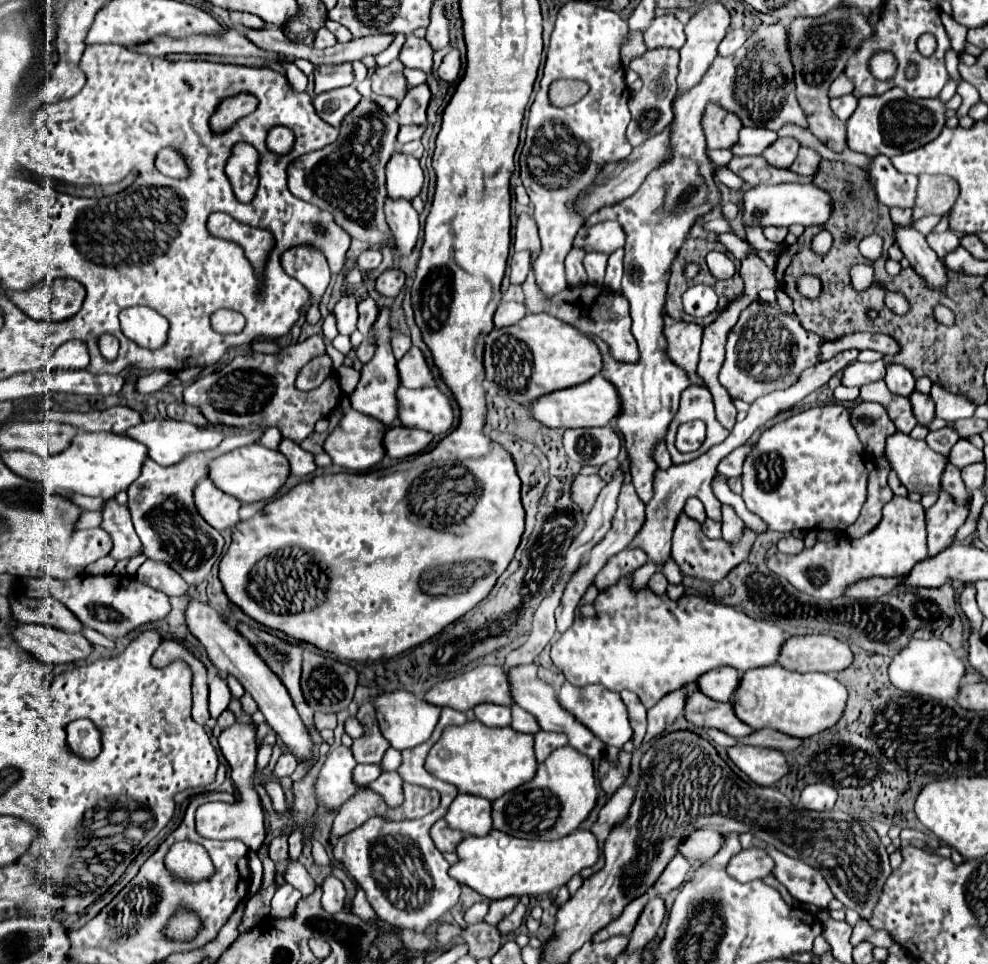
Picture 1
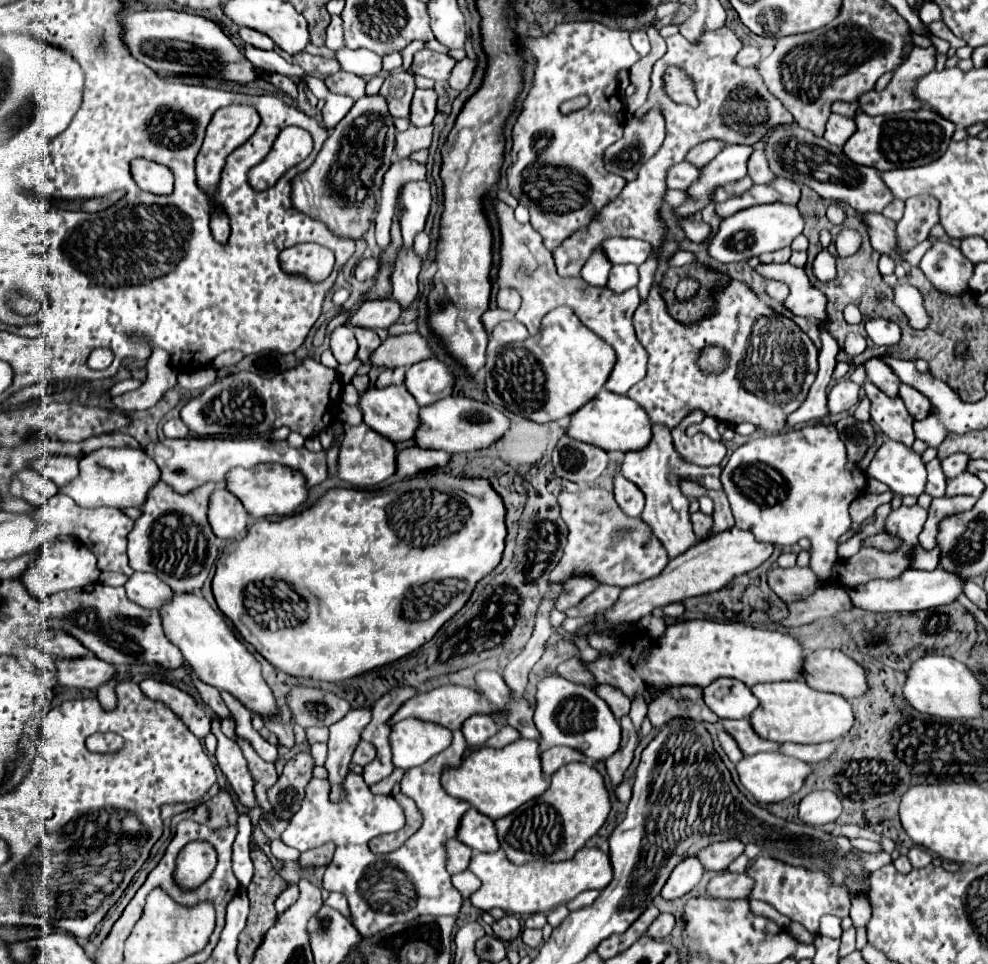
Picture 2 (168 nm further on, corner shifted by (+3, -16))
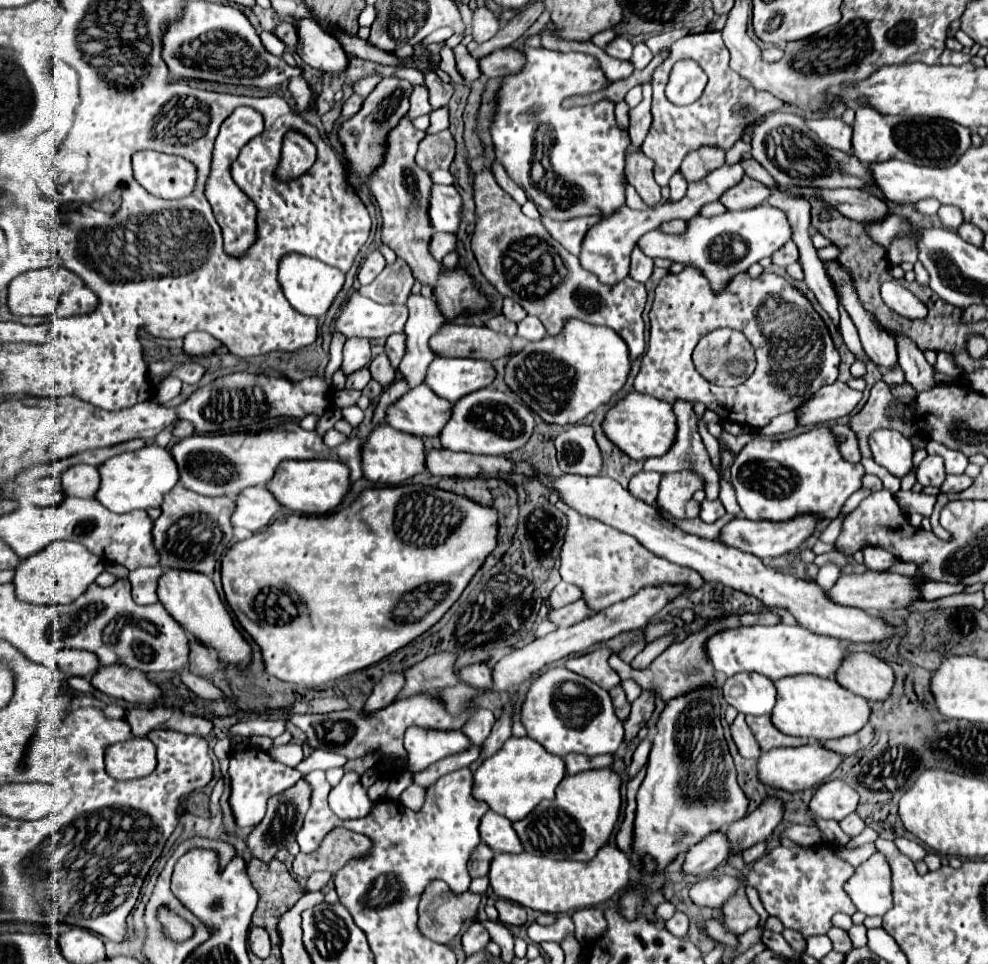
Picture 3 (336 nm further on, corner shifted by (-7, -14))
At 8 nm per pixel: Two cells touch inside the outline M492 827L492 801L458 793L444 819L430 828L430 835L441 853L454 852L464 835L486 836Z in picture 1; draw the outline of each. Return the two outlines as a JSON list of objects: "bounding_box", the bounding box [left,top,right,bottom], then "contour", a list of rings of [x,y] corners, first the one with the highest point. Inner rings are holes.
[{"bounding_box":[444,793,493,836],"contour":[[[458,793],[444,819],[450,828],[464,832],[464,835],[486,836],[493,827],[492,801]]]},{"bounding_box":[430,819,464,853],"contour":[[[445,819],[437,820],[430,828],[430,835],[441,853],[454,852],[456,846],[464,839],[464,832],[458,832],[457,829],[450,828]]]}]

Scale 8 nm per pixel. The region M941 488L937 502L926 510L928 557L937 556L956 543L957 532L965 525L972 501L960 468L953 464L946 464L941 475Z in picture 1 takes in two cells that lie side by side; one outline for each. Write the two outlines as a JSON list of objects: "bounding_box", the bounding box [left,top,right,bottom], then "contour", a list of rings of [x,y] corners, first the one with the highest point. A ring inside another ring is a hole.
[{"bounding_box":[941,463,972,504],"contour":[[[950,463],[946,464],[945,472],[941,475],[941,488],[944,492],[948,492],[957,504],[971,504],[972,495],[970,495],[970,491],[965,487],[960,468],[957,468],[957,466]]]},{"bounding_box":[926,489,969,557],"contour":[[[941,489],[937,502],[926,510],[928,557],[937,556],[956,543],[957,532],[965,525],[969,507],[957,504],[948,492]]]}]

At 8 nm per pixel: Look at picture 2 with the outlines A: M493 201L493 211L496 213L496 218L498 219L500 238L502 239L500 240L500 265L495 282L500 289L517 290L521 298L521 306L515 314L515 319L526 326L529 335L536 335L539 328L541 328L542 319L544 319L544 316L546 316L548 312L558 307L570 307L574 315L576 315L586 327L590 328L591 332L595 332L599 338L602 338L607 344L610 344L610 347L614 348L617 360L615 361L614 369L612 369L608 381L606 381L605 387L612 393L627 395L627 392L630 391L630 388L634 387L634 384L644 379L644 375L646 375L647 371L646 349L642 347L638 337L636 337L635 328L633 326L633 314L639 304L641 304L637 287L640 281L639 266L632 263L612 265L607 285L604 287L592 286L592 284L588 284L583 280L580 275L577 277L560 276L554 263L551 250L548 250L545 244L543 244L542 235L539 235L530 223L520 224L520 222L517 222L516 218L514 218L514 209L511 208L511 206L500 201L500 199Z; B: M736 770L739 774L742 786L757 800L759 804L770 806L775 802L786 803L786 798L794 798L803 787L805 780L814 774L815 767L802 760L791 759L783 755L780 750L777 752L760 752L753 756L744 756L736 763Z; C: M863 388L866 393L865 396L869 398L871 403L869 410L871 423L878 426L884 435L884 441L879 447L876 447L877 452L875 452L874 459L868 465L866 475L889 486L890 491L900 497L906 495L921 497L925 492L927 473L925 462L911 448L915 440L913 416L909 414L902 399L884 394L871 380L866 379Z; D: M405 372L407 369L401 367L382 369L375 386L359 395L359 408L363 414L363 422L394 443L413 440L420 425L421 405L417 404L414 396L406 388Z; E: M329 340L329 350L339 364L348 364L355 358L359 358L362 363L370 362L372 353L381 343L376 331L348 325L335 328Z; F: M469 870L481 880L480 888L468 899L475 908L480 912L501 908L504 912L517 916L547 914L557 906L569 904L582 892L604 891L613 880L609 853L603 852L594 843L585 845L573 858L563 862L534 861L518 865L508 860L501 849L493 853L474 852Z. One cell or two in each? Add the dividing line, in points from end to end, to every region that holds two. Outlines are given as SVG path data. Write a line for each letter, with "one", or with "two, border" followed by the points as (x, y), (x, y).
A: two, border (606, 285), (618, 293), (629, 287), (636, 287)
B: one
C: two, border (884, 438), (897, 440), (910, 447)
D: two, border (404, 384), (392, 384), (383, 388), (374, 386)
E: two, border (353, 327), (354, 337), (358, 344), (357, 357)
F: one

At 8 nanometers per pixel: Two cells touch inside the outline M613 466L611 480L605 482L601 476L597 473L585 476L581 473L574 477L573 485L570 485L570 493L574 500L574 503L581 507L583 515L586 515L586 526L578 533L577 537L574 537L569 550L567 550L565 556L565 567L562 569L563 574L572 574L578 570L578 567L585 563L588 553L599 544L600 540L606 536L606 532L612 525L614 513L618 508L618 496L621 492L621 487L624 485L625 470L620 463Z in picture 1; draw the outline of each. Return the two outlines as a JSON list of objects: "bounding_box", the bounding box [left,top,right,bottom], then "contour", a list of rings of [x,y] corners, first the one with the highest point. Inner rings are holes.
[{"bounding_box":[563,463,625,574],"contour":[[[620,463],[613,466],[611,480],[601,489],[593,509],[586,515],[586,526],[574,537],[565,556],[563,574],[572,574],[585,563],[588,553],[606,536],[618,508],[618,496],[624,485],[625,470]]]},{"bounding_box":[570,473,607,515],"contour":[[[579,473],[577,477],[574,477],[573,485],[570,485],[570,493],[574,503],[581,507],[583,515],[588,515],[588,512],[593,509],[593,504],[605,485],[607,481],[605,482],[597,473],[588,476]]]}]

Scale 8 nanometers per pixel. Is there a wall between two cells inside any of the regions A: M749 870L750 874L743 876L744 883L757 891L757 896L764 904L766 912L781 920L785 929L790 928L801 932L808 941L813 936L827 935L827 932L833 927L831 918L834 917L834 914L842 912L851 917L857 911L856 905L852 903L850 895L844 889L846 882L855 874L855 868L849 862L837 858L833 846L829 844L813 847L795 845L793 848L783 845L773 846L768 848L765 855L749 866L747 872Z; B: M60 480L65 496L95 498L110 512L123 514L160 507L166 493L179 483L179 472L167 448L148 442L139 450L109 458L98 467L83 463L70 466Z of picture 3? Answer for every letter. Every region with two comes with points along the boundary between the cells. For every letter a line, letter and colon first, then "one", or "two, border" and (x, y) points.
A: one
B: two, border (97, 467), (99, 484), (93, 497)

